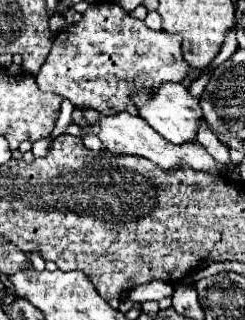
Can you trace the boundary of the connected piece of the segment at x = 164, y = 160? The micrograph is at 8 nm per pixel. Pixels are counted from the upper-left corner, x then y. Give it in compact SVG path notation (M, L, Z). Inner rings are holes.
M76 108L74 110L74 124L80 124L86 134L82 136L84 144L90 148L90 150L96 150L96 152L112 152L112 154L134 154L134 156L142 156L142 158L148 158L152 160L154 164L158 164L160 168L164 168L166 172L172 172L172 170L178 170L182 166L188 166L192 170L202 170L202 172L208 172L208 174L214 174L214 176L224 176L226 174L226 166L216 162L202 144L198 142L184 142L184 144L172 144L168 140L164 140L164 136L160 136L158 132L152 132L152 128L148 128L148 122L140 116L132 116L128 112L120 112L116 116L102 116L98 122L94 124L88 124L82 116L82 110Z

